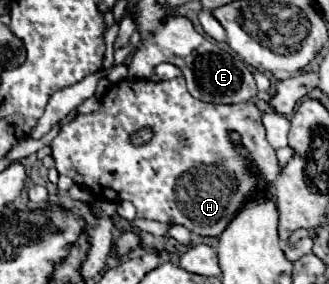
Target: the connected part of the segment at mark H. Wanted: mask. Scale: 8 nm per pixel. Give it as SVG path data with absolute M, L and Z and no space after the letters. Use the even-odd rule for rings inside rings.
M183 76L165 82L123 80L113 84L101 98L99 110L79 114L59 130L51 142L51 150L57 172L87 188L93 198L105 202L129 200L135 204L141 218L163 224L169 220L203 238L219 238L219 234L223 234L223 230L231 224L231 218L235 218L251 196L271 194L271 184L283 170L275 148L271 148L265 138L261 112L253 102L211 104L197 100L187 92ZM145 128L151 130L153 138L145 144L135 144L133 136ZM233 132L241 136L241 144L233 142Z

